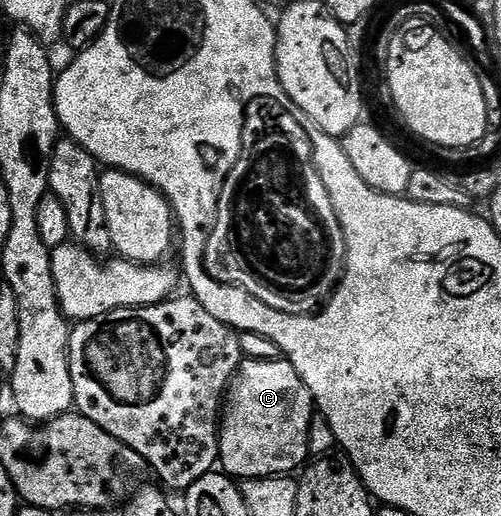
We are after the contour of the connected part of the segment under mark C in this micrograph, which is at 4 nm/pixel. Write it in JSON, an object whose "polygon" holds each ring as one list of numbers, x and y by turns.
{"polygon":[[244,360,234,377,231,378,231,384,227,386,221,410,218,464,222,472,232,479,294,474,296,472,294,469,298,470,309,457,307,440,312,416,311,392,305,387,301,375,297,375,297,371,287,360]]}

